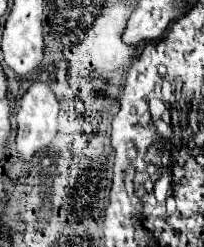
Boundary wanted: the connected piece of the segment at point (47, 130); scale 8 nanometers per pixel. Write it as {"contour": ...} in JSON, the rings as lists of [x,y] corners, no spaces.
{"contour":[[[33,83],[17,111],[17,151],[23,161],[45,149],[57,135],[59,101],[45,83]]]}

